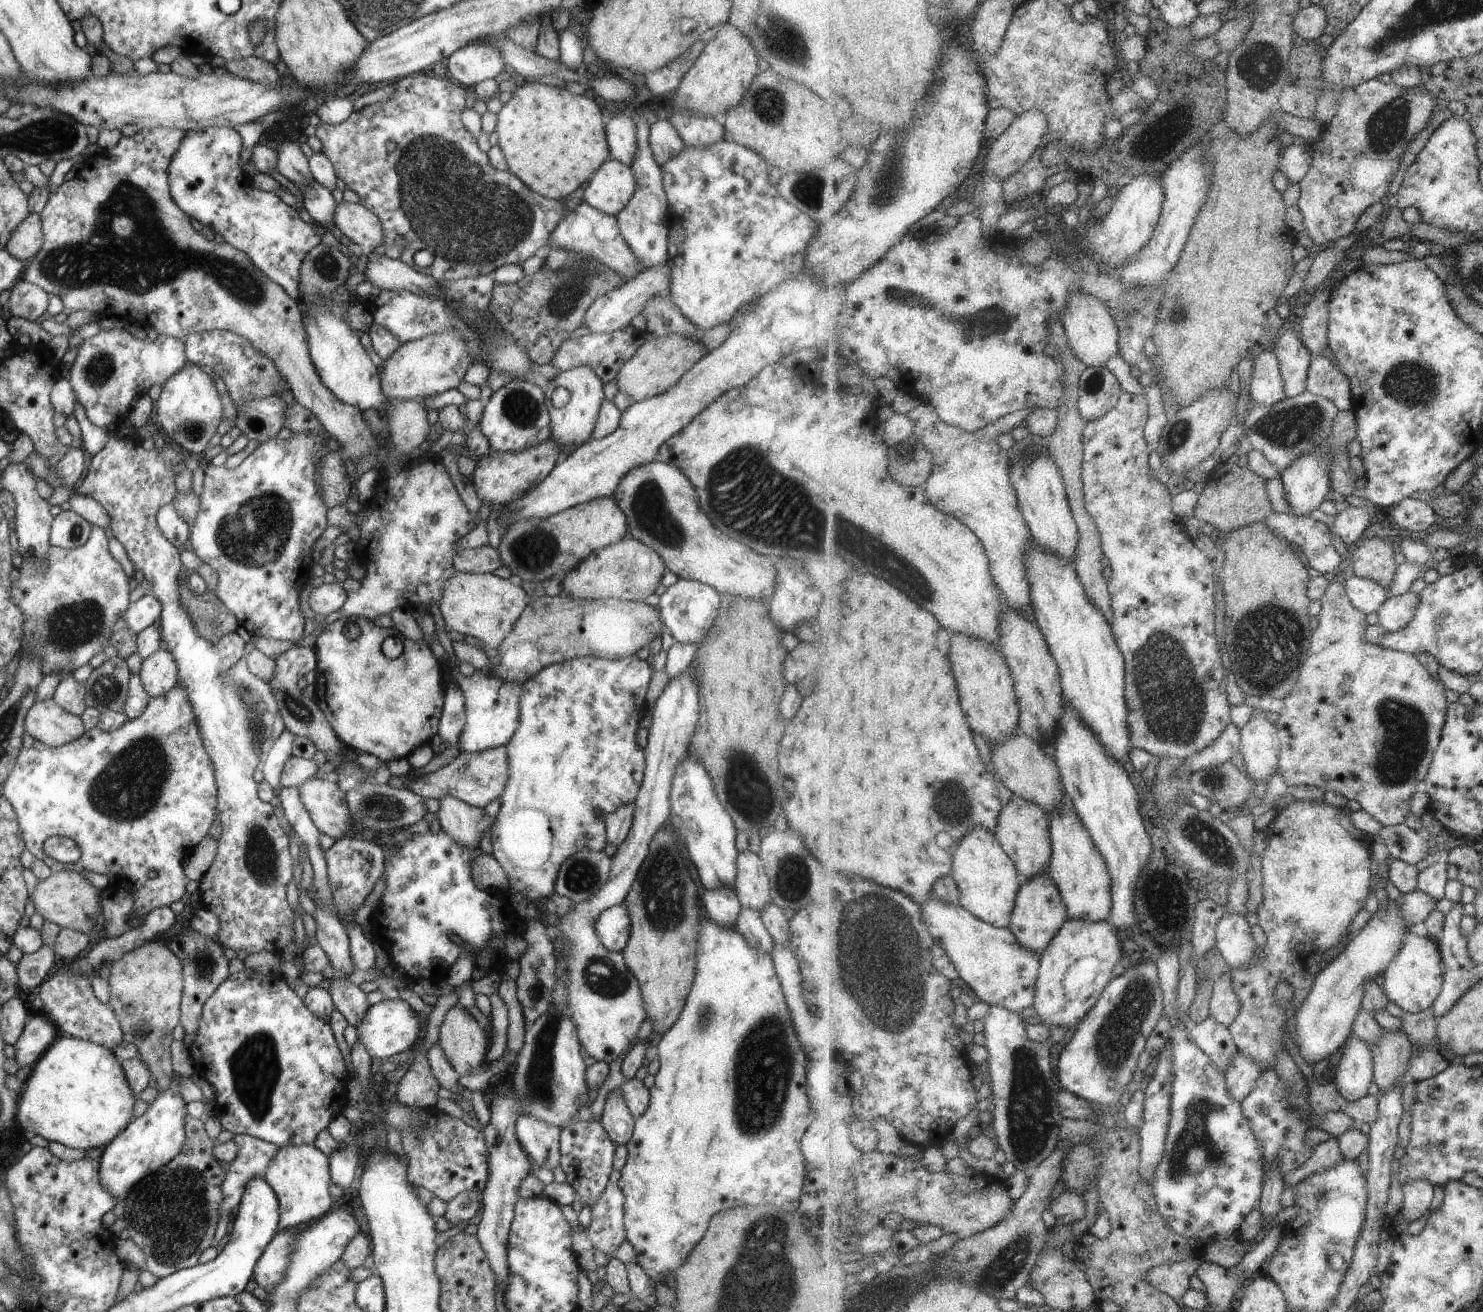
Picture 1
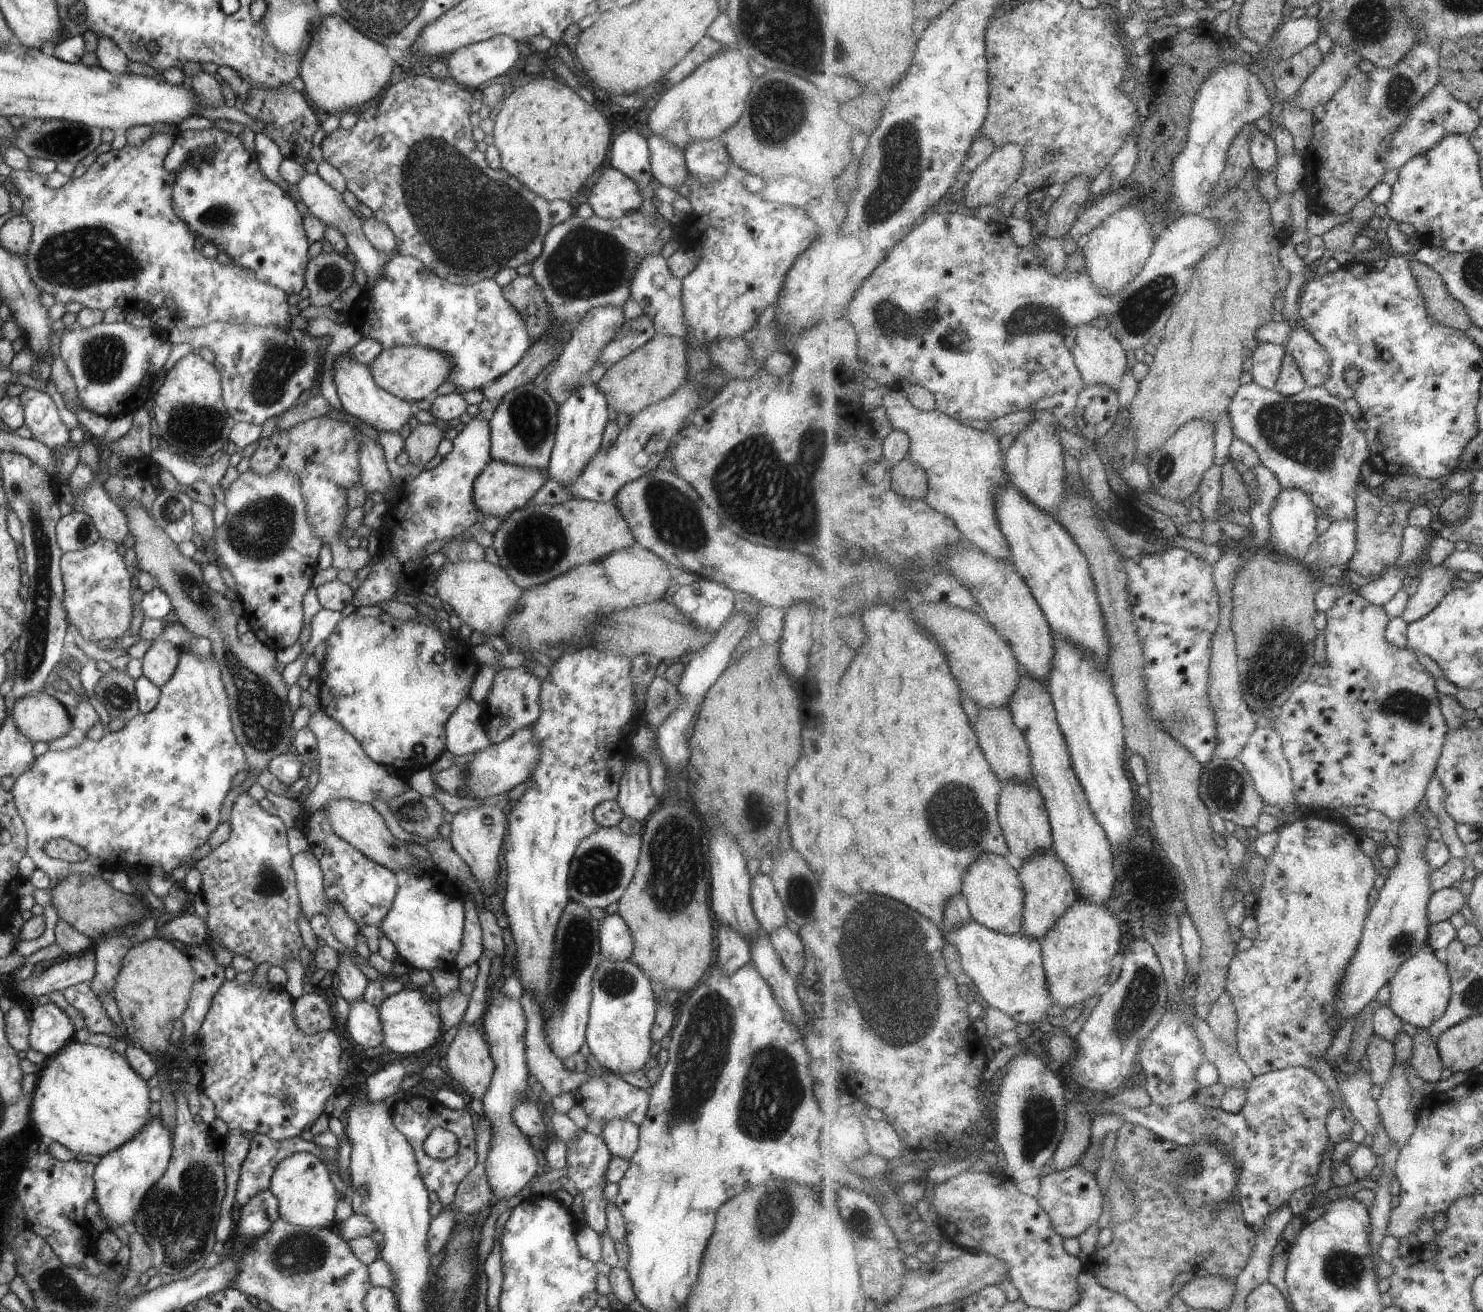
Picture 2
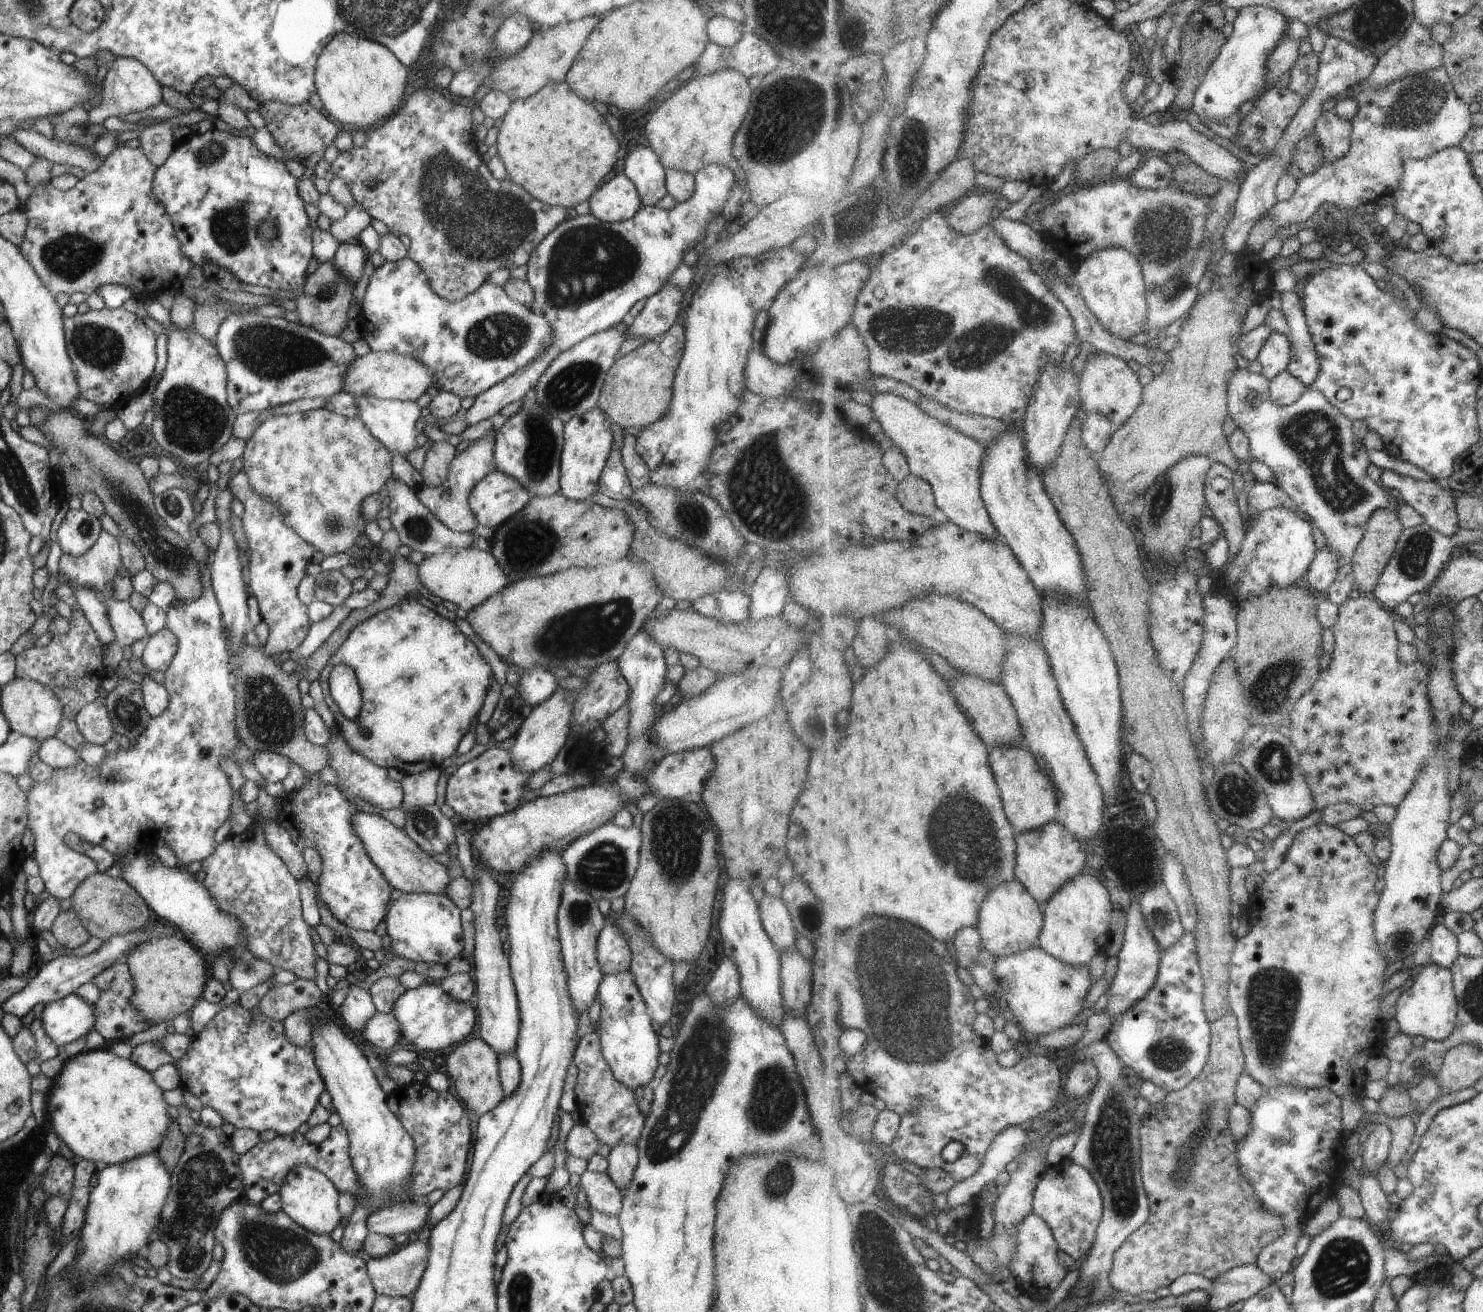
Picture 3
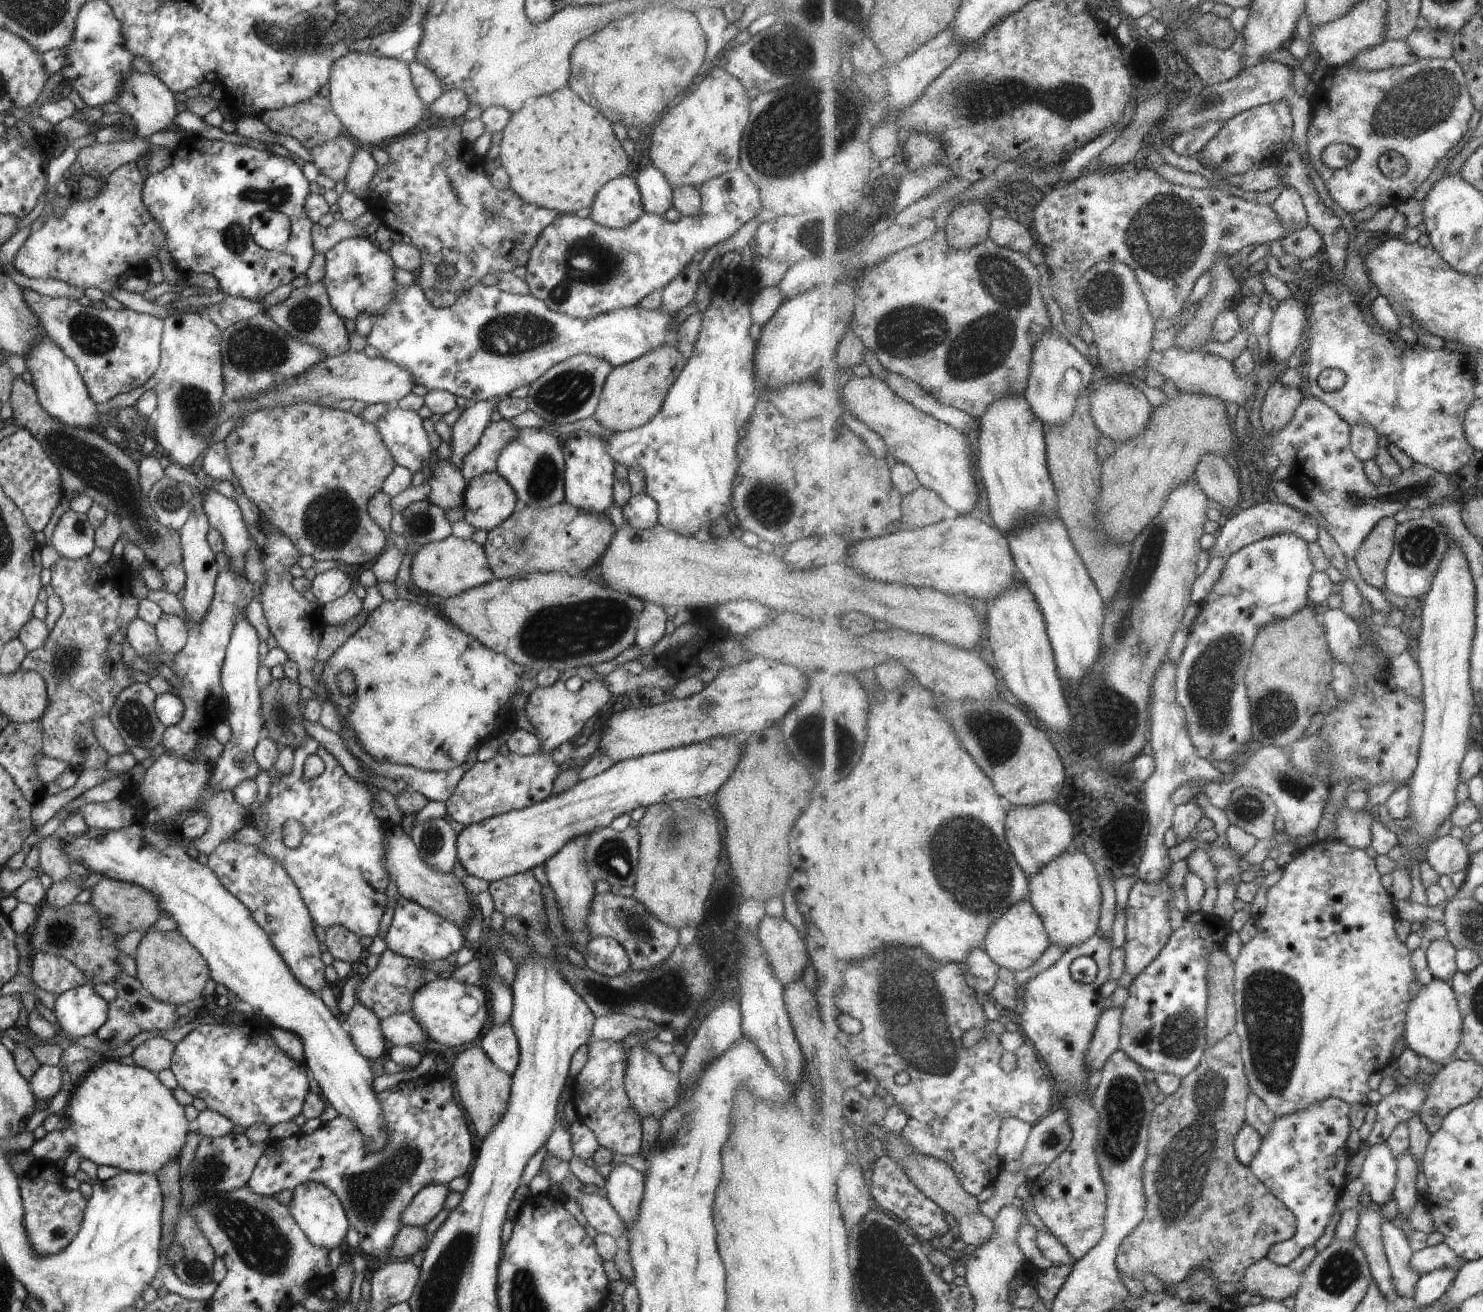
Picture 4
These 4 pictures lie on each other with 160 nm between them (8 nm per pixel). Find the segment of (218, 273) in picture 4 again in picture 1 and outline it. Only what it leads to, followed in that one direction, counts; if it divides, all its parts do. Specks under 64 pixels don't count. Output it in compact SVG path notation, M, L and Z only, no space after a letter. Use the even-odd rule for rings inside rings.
M231 127L184 131L166 170L171 198L189 218L210 226L225 243L244 252L265 276L297 301L301 261L321 237L274 192L251 185L239 163L240 148L241 138Z

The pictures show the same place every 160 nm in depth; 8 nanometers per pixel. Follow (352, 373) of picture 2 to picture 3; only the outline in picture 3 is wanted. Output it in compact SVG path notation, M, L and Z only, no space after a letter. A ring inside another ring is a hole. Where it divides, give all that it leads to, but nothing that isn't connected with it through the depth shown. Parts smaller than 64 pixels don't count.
M353 395L357 418L367 427L373 438L376 438L393 455L403 455L416 448L413 428L419 419L420 407L413 401L390 401L389 399L378 399L366 395Z

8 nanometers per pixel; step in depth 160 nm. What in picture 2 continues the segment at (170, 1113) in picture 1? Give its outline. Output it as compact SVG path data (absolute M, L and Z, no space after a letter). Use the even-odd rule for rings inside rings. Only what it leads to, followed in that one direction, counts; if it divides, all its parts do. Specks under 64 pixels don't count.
M157 1117L150 1121L131 1139L119 1148L103 1155L94 1164L94 1201L101 1216L111 1230L114 1226L131 1230L130 1225L141 1208L146 1192L159 1180L169 1164L172 1149L172 1134Z

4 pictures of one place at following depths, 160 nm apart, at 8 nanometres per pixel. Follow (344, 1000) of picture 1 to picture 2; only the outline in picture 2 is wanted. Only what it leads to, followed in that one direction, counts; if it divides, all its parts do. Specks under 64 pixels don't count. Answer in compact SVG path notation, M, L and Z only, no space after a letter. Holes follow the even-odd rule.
M362 998L348 1003L346 1032L363 1049L382 1044L381 1023L378 1010Z

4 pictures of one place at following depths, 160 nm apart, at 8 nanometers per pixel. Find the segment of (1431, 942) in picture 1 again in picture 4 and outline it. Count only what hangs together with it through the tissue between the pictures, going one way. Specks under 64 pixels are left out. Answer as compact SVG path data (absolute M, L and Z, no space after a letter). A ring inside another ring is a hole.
M1433 978L1410 1005L1405 1038L1407 1046L1418 1055L1445 1066L1458 1052L1459 1045L1462 1044L1464 1028L1464 1016L1459 1008L1458 995L1455 994L1454 987L1444 980Z

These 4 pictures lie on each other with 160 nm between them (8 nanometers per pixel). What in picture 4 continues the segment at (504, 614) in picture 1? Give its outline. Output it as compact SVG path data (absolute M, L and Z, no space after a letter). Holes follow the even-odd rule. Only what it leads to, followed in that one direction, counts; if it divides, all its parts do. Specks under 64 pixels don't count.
M450 534L441 540L431 541L416 548L410 562L410 578L419 590L446 599L474 586L479 586L493 579L494 576L481 545L471 539Z

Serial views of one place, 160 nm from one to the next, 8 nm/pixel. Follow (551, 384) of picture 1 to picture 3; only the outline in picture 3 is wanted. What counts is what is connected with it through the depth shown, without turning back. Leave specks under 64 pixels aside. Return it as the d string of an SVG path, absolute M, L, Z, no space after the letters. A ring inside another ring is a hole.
M597 406L564 422L557 494L572 501L589 501L598 492L598 478L613 444L609 426L611 423Z

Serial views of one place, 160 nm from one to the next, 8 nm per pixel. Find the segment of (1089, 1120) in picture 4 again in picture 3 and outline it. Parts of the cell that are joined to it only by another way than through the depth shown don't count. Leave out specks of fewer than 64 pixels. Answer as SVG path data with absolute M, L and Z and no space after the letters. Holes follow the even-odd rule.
M1041 946L1008 957L995 957L993 960L994 973L1000 982L1000 992L995 992L994 996L1001 1006L1009 1006L1022 1031L1035 1038L1071 1026L1083 1012L1087 994L1094 985L1092 964L1091 967L1070 965L1044 951ZM1063 1162L1056 1169L1041 1173L1034 1194L1034 1212L1051 1227L1060 1250L1076 1261L1088 1256L1096 1241L1104 1215L1102 1190L1087 1167L1075 1162Z

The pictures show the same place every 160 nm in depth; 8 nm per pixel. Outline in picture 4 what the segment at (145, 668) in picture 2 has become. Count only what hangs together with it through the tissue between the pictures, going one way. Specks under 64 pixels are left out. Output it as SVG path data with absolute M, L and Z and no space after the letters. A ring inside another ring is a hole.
M162 612L154 622L153 628L161 653L175 654L187 640L186 624L177 615Z

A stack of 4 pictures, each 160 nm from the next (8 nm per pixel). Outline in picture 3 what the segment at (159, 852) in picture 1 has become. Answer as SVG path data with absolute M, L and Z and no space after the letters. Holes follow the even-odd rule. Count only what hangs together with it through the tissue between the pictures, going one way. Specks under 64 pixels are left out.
M205 584L203 592L193 600L171 604L166 608L166 623L167 627L174 635L177 641L177 650L171 659L171 662L164 670L163 686L166 687L167 696L169 699L168 707L158 717L150 717L149 724L145 730L136 738L135 742L131 743L129 750L122 750L119 747L115 752L108 752L107 757L99 764L99 766L89 766L84 761L77 762L74 766L64 769L53 769L54 774L45 782L34 782L31 789L26 794L27 803L27 828L31 830L35 837L33 842L32 858L38 866L39 876L44 882L44 889L50 894L51 897L56 899L69 898L75 887L90 874L97 872L96 864L89 857L84 854L76 853L71 850L66 844L63 844L64 836L67 833L76 834L82 841L102 846L107 852L113 856L124 853L126 850L131 849L137 852L151 852L156 840L163 840L169 844L170 848L175 853L175 858L179 866L186 867L189 863L198 860L201 862L215 850L218 845L213 841L213 833L229 816L229 807L232 801L232 790L227 779L227 774L219 767L219 760L223 756L228 756L234 761L232 756L233 749L239 742L236 735L236 728L234 723L235 716L235 693L234 693L234 678L229 668L230 666L230 652L228 651L228 643L226 637L223 636L221 631L222 624L220 621L220 608L216 601L212 586ZM95 800L101 800L99 806L95 806Z

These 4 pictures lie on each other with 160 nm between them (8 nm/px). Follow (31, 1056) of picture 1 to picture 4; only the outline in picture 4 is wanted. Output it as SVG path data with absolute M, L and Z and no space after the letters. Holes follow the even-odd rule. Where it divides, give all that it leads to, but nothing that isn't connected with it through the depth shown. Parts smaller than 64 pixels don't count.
M87 982L55 997L53 1012L61 1030L72 1038L94 1034L107 1020L108 1002Z

